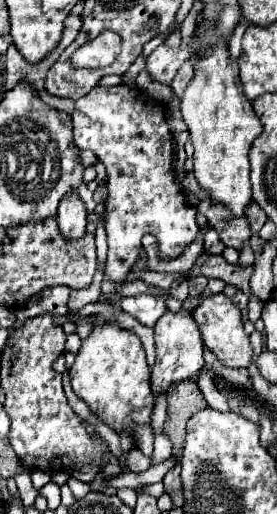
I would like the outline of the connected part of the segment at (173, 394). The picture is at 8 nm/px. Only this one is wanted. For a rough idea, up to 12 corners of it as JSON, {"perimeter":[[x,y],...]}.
{"perimeter":[[196,381],[168,391],[164,433],[182,455],[186,421],[208,403]]}

